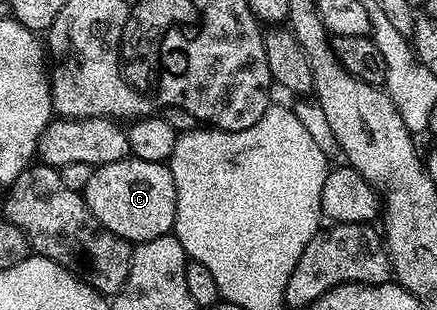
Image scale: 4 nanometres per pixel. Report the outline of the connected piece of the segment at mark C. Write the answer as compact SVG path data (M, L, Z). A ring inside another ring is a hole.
M135 158L110 162L93 167L90 182L83 190L84 201L88 209L98 218L100 225L133 245L146 242L150 238L169 235L176 227L176 187L172 172L167 163L142 162Z

